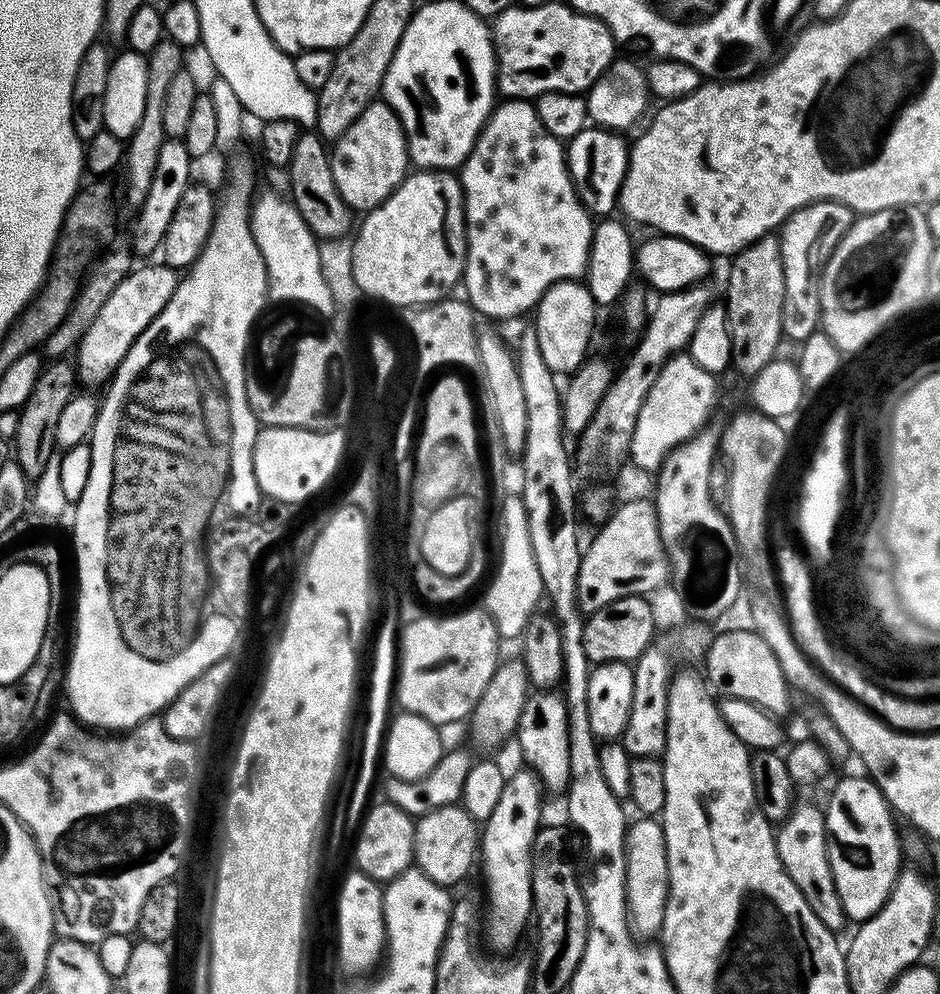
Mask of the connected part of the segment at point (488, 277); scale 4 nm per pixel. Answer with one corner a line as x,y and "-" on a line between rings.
508,100
502,104
489,117
458,172
460,189
464,191
464,222
468,230
463,295
481,317
493,316
496,320
531,313
550,286
560,280
583,277
594,227
593,217
580,203
572,185
565,145
542,126
535,103

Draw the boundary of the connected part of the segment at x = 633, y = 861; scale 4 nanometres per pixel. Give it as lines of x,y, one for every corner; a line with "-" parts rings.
639,817
628,829
625,840
624,883
627,915
632,932
640,938
654,936
664,924
665,902
668,900
668,859
665,856
663,827
653,817

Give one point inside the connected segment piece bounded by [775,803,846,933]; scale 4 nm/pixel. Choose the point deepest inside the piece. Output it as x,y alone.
802,839

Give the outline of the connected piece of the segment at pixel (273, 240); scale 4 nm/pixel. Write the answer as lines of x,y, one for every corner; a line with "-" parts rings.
274,194
259,195
249,211
252,237
267,268
269,299
274,302
299,303
310,300
312,306
319,309
324,318
328,318
332,312
335,313
336,307
330,288
323,278
319,241
297,207
287,202

